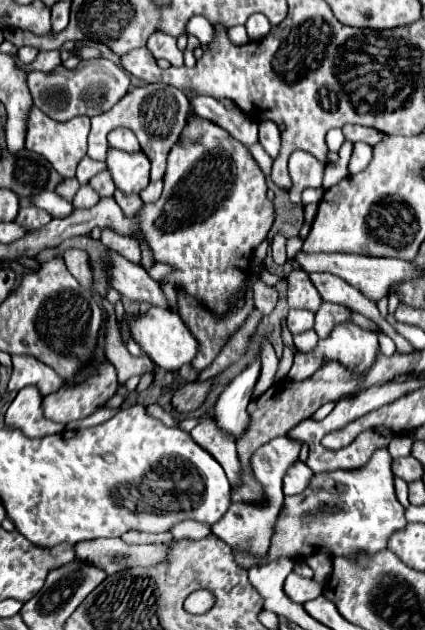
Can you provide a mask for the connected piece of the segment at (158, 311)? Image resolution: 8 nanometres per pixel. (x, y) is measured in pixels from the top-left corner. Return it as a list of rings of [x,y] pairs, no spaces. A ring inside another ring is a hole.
[[[151,307],[147,313],[139,313],[137,319],[131,323],[131,337],[137,339],[137,343],[141,343],[143,351],[157,367],[163,367],[167,371],[175,371],[191,363],[199,351],[199,341],[183,323],[179,313],[161,307]]]

